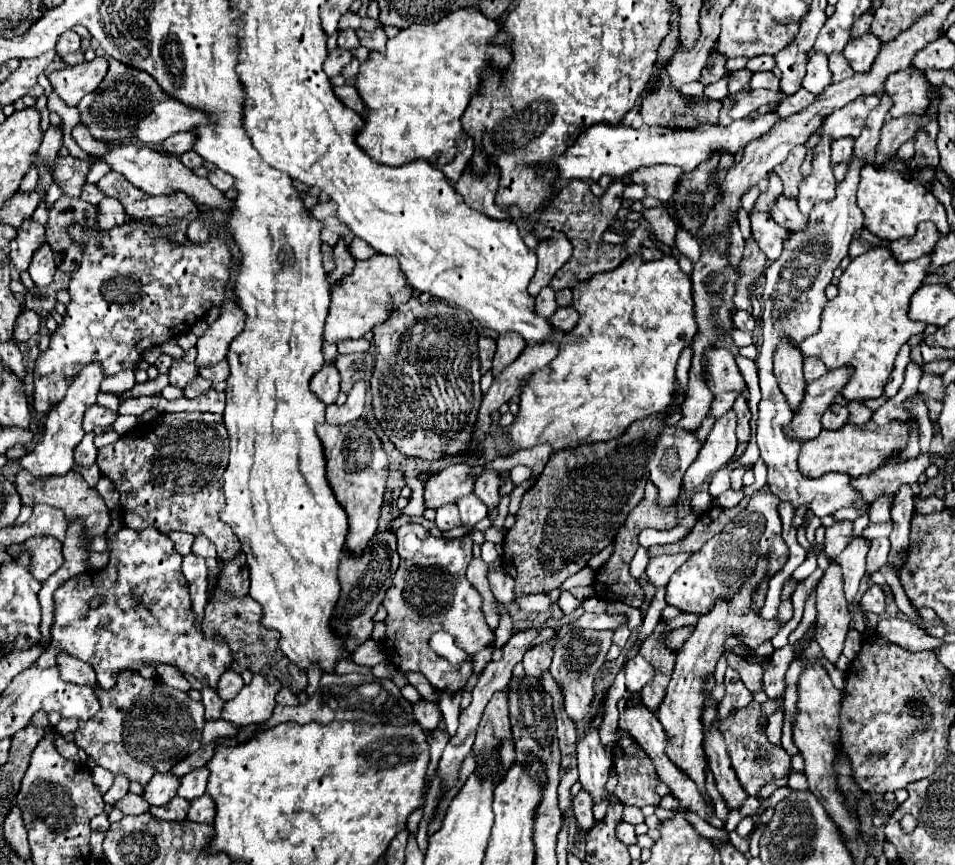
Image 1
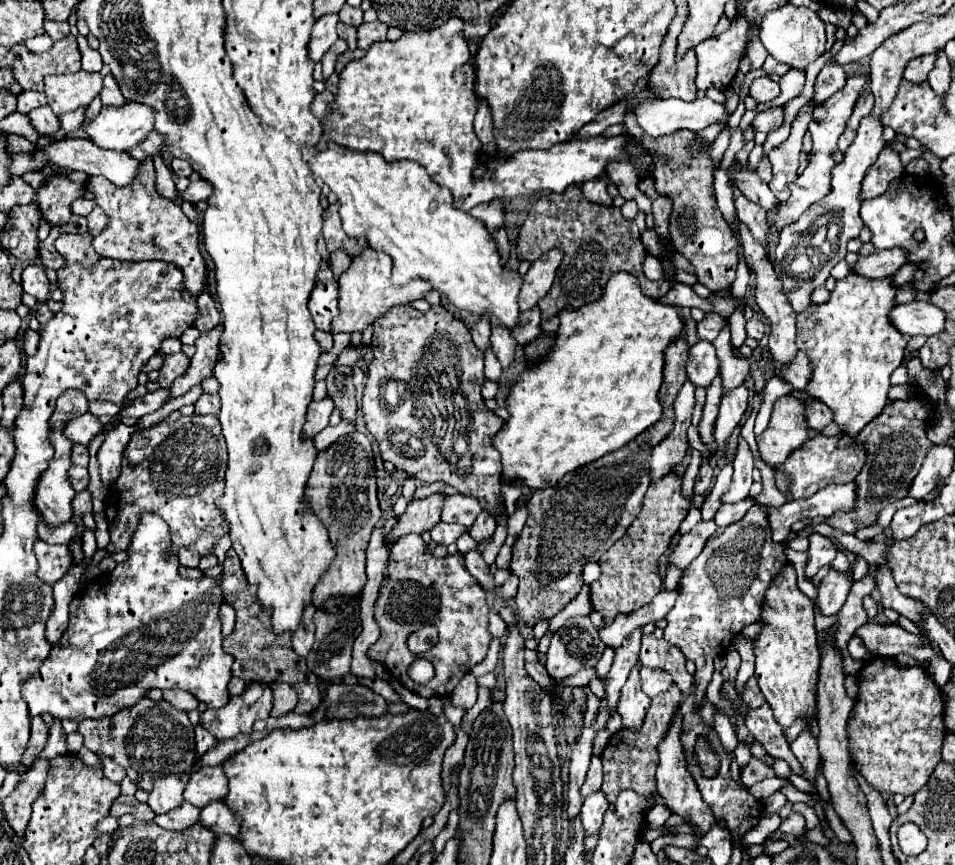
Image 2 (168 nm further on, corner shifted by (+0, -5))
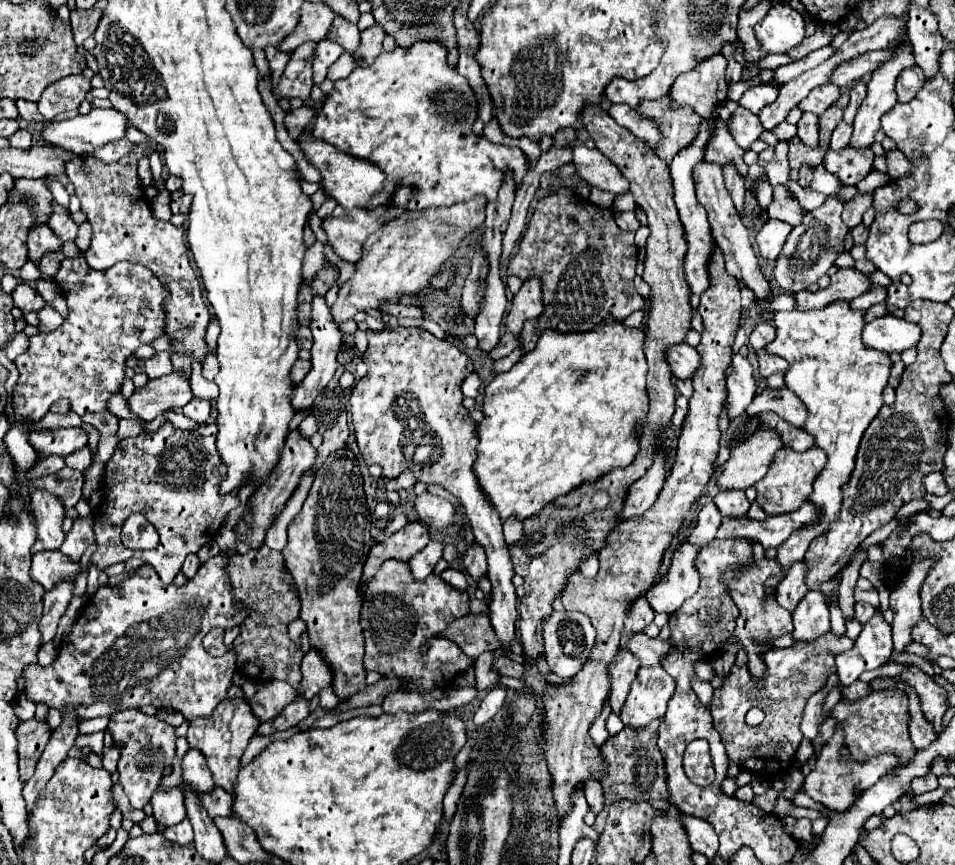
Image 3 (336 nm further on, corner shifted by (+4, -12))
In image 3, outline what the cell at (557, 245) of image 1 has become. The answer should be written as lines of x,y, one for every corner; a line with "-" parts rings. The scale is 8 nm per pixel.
529,278
523,282
521,290
511,300
511,312
507,316
507,330
513,334
519,334
521,326
529,318
537,318
543,312
541,302
541,278

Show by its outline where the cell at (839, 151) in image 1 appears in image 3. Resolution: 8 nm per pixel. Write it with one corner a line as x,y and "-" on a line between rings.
841,122
835,130
833,130
833,136
831,136
831,144
829,144
829,150
843,150
847,144
849,144
849,138
853,134
853,126
851,124
845,124

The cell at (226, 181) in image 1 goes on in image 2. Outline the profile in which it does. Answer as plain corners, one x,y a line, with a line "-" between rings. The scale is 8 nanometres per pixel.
203,179
191,181
189,187
187,187
183,193
179,193
179,197
181,197
183,201
189,201
189,203
205,201
209,195
211,195
211,187
209,187
209,183
205,183

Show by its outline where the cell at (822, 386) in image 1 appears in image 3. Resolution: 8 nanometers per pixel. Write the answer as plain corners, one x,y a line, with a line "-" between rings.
757,430
731,452
731,458
723,464
717,476
717,484
723,490
747,490
767,474
777,450
781,448
781,438
777,438
775,430

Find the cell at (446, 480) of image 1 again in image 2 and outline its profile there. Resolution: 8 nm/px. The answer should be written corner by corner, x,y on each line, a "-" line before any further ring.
433,493
427,499
411,501
407,511
397,519
393,531
385,537
383,543
391,545
393,541
397,541
403,535
409,535
409,533
423,535
425,531
435,527
441,517
441,499
445,499
445,497
439,493

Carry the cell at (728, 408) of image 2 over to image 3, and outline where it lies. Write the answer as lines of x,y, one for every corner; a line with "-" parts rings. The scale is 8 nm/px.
733,354
733,374
727,376
727,416
729,420
745,414
749,402
755,396
755,380
753,380
753,368
747,358
741,354

